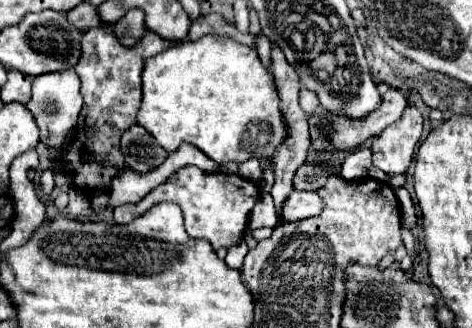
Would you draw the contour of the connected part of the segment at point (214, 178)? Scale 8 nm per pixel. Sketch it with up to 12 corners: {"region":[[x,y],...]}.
{"region":[[186,166],[140,202],[114,208],[130,224],[176,202],[186,232],[218,250],[240,242],[258,188]]}

